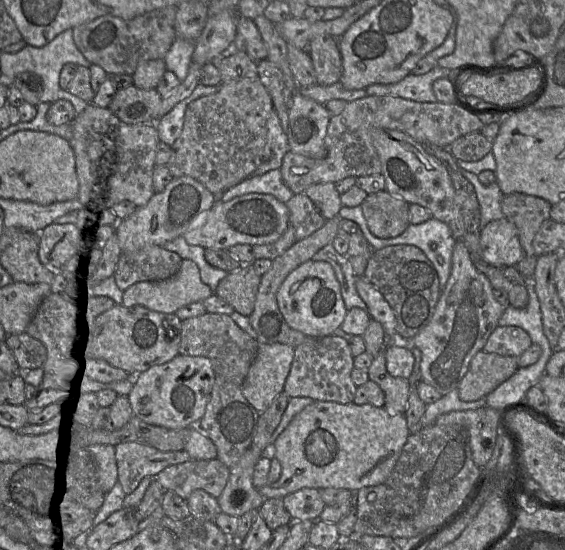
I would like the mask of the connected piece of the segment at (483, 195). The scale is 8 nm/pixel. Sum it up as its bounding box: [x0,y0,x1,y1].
[460,168,504,227]

